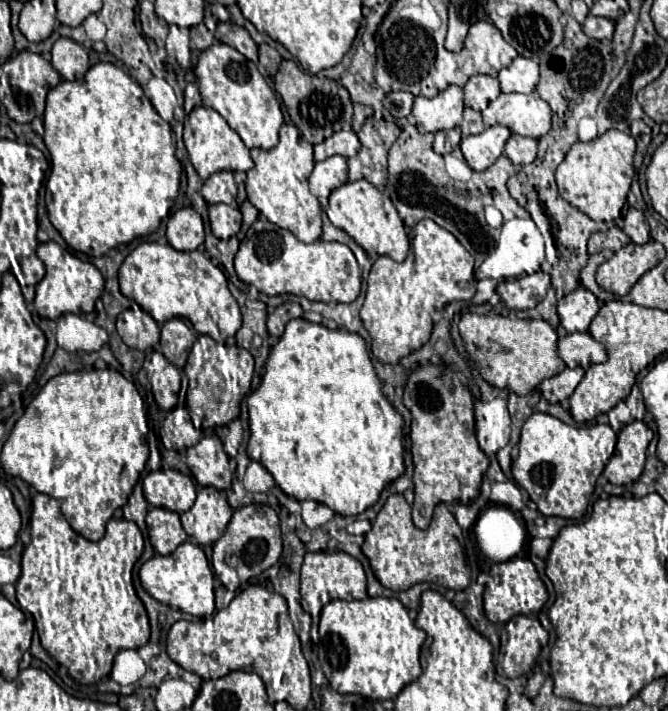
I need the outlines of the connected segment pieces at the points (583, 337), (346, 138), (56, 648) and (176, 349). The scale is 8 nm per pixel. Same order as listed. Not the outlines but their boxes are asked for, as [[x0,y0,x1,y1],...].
[[559,333,607,367],[313,131,361,161],[17,493,149,685],[156,319,195,369]]

